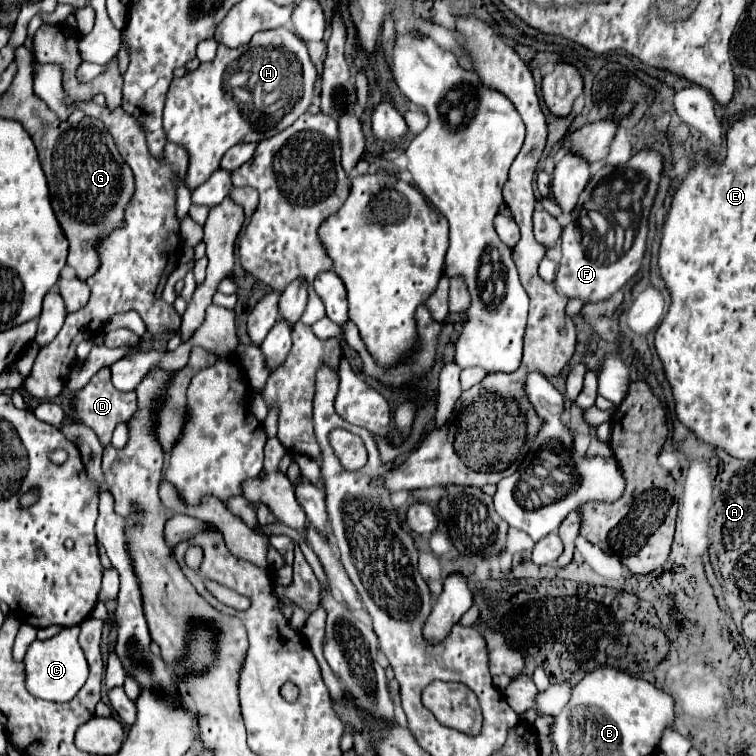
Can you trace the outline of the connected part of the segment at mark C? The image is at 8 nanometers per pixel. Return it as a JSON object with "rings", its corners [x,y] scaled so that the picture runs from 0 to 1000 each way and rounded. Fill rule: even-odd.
{"rings":[[[82,831],[79,839],[63,844],[63,847],[45,847],[37,854],[37,862],[32,868],[32,884],[34,884],[34,910],[56,923],[69,929],[93,929],[103,913],[111,907],[116,897],[116,876],[108,865],[106,849],[103,849],[106,831]]]}

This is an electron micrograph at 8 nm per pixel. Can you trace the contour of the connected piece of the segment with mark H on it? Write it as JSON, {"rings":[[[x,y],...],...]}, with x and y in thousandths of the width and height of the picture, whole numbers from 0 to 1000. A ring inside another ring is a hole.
{"rings":[[[378,37],[341,42],[325,61],[315,66],[288,61],[288,71],[280,82],[265,85],[262,93],[246,98],[243,103],[230,103],[217,140],[217,172],[225,188],[241,190],[251,204],[249,228],[243,238],[246,249],[259,251],[267,241],[272,241],[278,230],[291,222],[294,206],[310,190],[344,188],[378,172],[386,161],[392,161],[394,153],[407,146],[418,124],[415,108],[418,90],[407,77],[405,58]]]}

